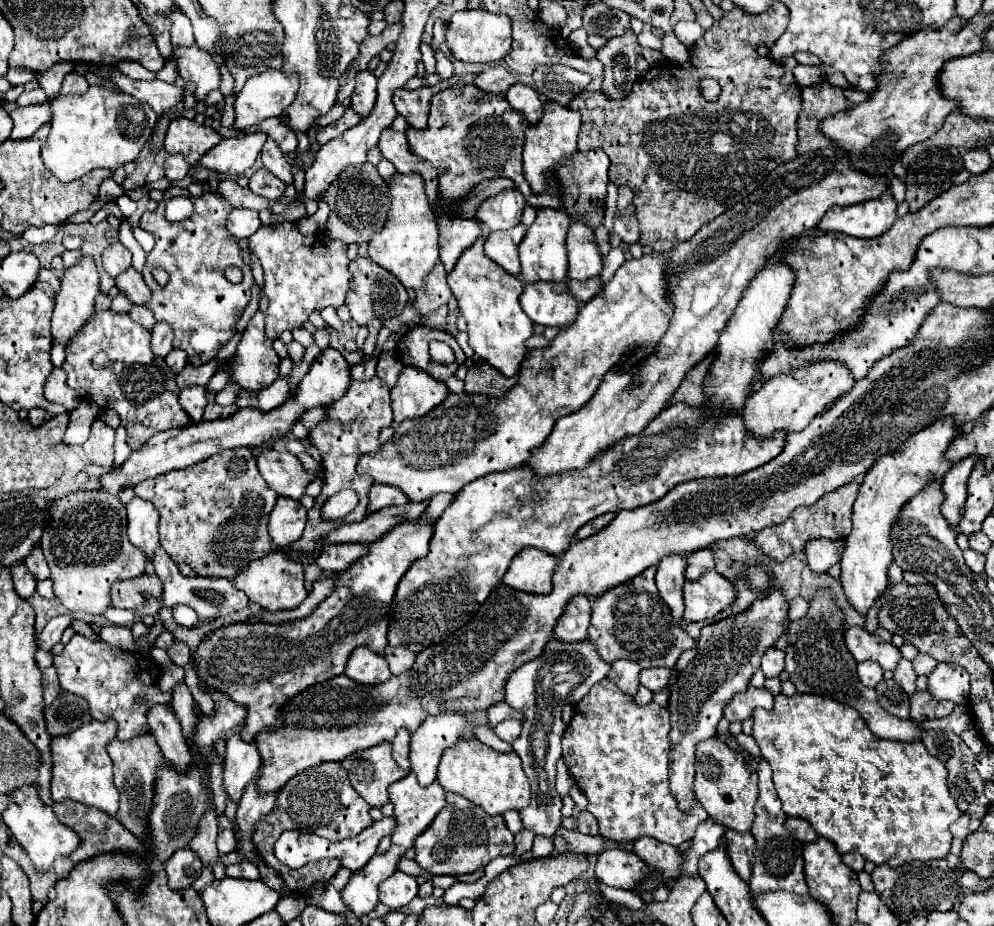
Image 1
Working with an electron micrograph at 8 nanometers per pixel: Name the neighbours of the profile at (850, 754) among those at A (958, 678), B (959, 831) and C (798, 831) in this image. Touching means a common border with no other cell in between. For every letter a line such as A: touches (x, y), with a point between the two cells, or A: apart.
A: apart
B: touches (952, 824)
C: touches (807, 822)

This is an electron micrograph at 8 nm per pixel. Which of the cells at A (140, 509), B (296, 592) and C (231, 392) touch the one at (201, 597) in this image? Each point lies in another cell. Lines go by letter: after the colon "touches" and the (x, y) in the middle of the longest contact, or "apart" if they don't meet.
A: touches (154, 553)
B: touches (243, 592)
C: apart

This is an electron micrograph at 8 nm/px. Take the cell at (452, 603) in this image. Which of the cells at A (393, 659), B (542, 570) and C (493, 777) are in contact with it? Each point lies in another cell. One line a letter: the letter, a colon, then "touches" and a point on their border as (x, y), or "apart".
A: touches (403, 646)
B: touches (522, 550)
C: apart

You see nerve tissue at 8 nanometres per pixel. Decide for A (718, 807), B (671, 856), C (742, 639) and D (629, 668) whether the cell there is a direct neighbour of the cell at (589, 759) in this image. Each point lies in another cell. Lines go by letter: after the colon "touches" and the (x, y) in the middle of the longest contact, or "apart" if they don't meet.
A: touches (703, 808)
B: touches (657, 840)
C: touches (669, 763)
D: touches (618, 687)

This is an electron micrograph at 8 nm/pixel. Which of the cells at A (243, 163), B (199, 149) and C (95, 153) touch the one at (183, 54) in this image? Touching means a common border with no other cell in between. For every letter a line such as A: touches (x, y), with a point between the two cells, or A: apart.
A: apart
B: apart
C: apart

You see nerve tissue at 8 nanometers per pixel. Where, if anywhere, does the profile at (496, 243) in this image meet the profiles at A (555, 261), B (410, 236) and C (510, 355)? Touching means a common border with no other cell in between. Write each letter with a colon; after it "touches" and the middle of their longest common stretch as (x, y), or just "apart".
A: touches (518, 252)
B: apart
C: touches (496, 262)

